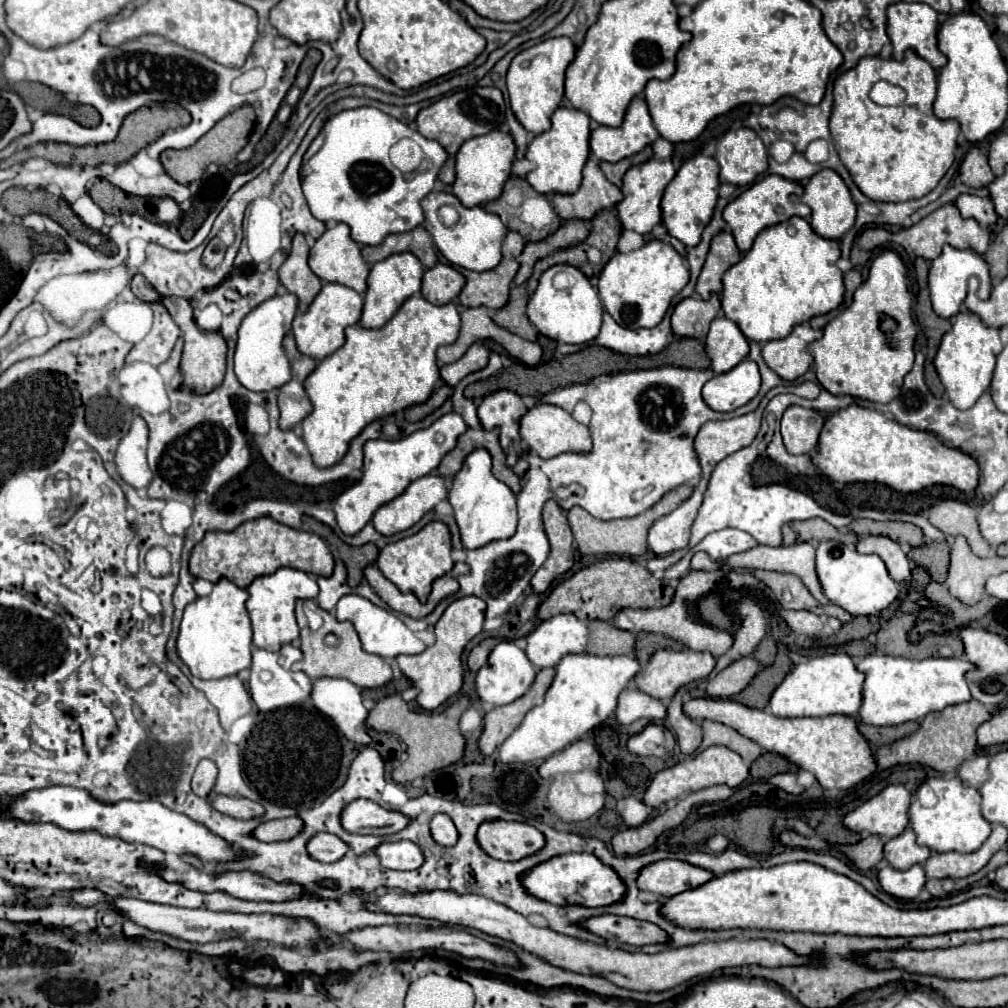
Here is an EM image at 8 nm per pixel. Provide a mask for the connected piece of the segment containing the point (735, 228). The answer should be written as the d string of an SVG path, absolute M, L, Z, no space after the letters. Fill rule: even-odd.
M766 175L758 183L754 183L750 189L746 189L740 197L730 201L724 209L724 221L730 225L740 251L746 253L752 247L752 243L760 231L764 231L776 223L788 221L794 215L808 217L812 209L802 199L798 199L802 193L804 193L804 187L800 183L784 179L780 175Z

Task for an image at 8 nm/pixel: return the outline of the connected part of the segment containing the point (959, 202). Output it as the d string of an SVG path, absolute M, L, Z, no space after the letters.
M966 193L956 199L956 207L966 219L976 219L982 227L988 227L998 221L996 209L992 207L992 201L988 197L976 197Z

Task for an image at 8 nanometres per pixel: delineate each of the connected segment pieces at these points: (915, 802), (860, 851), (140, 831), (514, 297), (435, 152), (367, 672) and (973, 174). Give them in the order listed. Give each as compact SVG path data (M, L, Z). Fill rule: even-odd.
M934 777L924 782L936 793L938 803L934 807L922 807L917 791L915 792L908 815L910 815L910 827L916 831L918 843L938 853L976 851L992 831L990 823L982 817L980 791L976 787L964 785L960 777Z
M870 835L870 837L862 839L860 843L844 845L842 847L842 853L860 871L868 871L868 869L874 869L882 861L882 849L884 849L884 841L878 835Z
M46 787L36 789L26 795L22 795L8 811L2 813L2 817L16 817L22 821L48 821L68 831L86 831L94 829L102 835L120 837L128 843L144 843L152 845L160 851L172 851L178 855L194 855L204 865L210 863L228 863L238 861L244 857L244 851L232 847L230 843L224 843L220 835L212 835L208 827L202 823L196 823L194 819L188 819L188 815L172 811L164 807L158 801L120 801L116 805L98 803L90 793L74 787Z
M512 287L510 291L510 301L506 307L498 309L492 317L492 321L516 335L520 335L522 339L528 341L536 341L538 331L536 327L528 321L526 317L526 303L528 303L528 293L524 287Z
M358 107L330 117L308 147L300 169L302 191L316 219L346 223L356 243L380 245L386 235L410 231L424 221L420 201L434 189L434 175L438 177L446 157L448 155L440 143L422 137L402 121L376 107ZM404 137L416 141L432 163L430 169L416 173L412 179L406 179L392 165L388 155L390 147ZM310 153L314 155L310 157Z
M304 601L296 603L296 619L298 619L298 625L300 625L300 649L304 653L300 669L312 681L322 679L322 677L342 677L342 679L348 679L354 685L362 687L362 689L372 689L372 687L382 687L392 679L392 669L390 669L388 661L378 657L378 655L370 655L370 653L366 653L362 649L362 643L360 643L354 627L352 627L352 623L348 623L348 621L340 623L340 621L336 621L334 615L326 613L326 619L324 619L322 627L318 631L312 631L308 627L308 621L306 621L306 615L302 611L302 605L304 605ZM328 633L334 633L338 637L340 643L336 647L324 645L324 637Z
M972 147L960 165L960 181L976 189L976 187L988 187L992 179L994 175L992 175L986 155L982 155L976 147Z

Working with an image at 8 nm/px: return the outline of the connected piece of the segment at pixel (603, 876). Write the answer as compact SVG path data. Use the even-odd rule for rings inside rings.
M566 853L552 857L546 863L536 865L522 877L522 885L526 891L542 901L554 905L582 905L582 907L606 907L612 903L620 903L626 895L626 885L612 871L612 867L600 863L592 853Z

